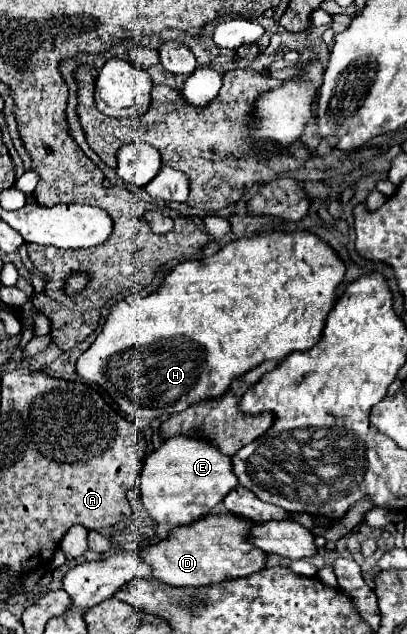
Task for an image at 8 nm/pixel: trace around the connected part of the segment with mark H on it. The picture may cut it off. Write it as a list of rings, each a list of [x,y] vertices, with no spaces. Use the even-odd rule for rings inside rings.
[[[265,232],[265,234],[257,234],[253,238],[239,238],[229,242],[225,248],[221,248],[219,252],[215,252],[213,256],[205,256],[199,260],[185,260],[181,264],[177,264],[167,278],[163,280],[163,284],[159,286],[157,292],[145,296],[145,298],[135,298],[135,296],[127,296],[123,300],[119,300],[107,316],[107,324],[101,330],[101,334],[95,338],[95,342],[77,358],[75,362],[75,372],[87,380],[87,382],[95,382],[99,384],[111,398],[113,402],[119,406],[121,414],[127,416],[131,422],[135,422],[137,426],[143,424],[143,418],[147,420],[163,420],[169,414],[177,414],[187,410],[191,404],[197,402],[207,402],[207,400],[215,400],[221,398],[231,382],[243,374],[247,374],[249,370],[253,370],[255,366],[259,366],[265,360],[285,360],[291,352],[297,350],[309,350],[311,346],[315,346],[321,338],[323,326],[325,326],[325,318],[331,312],[331,308],[335,306],[335,290],[339,286],[339,282],[345,276],[345,264],[341,262],[341,258],[335,254],[335,250],[331,246],[327,246],[323,240],[319,240],[313,234],[307,232]]]

